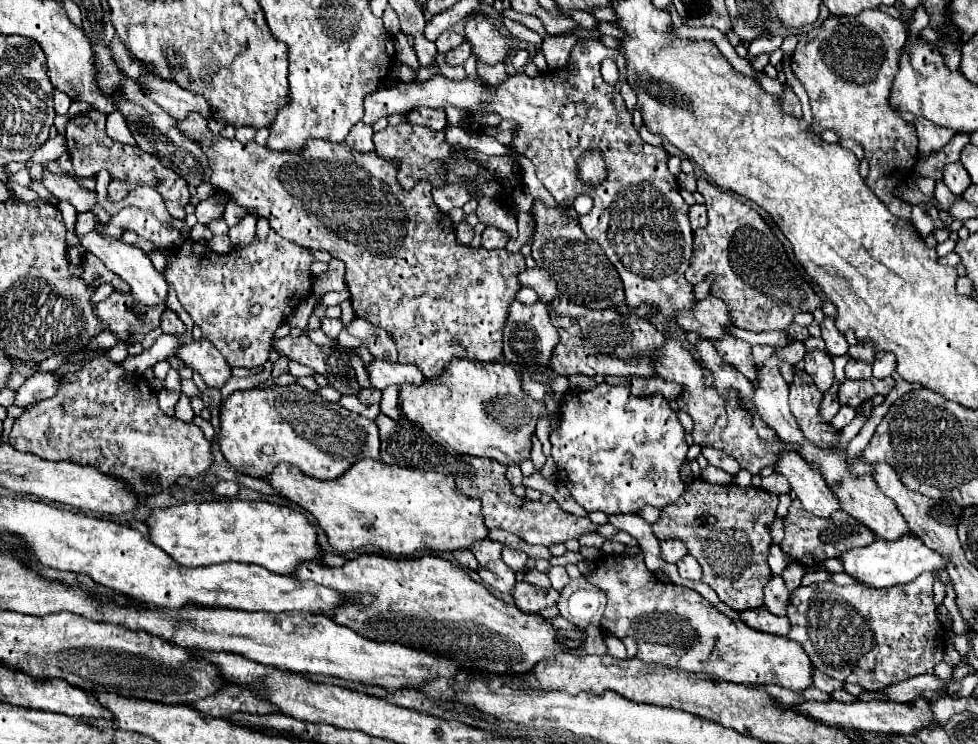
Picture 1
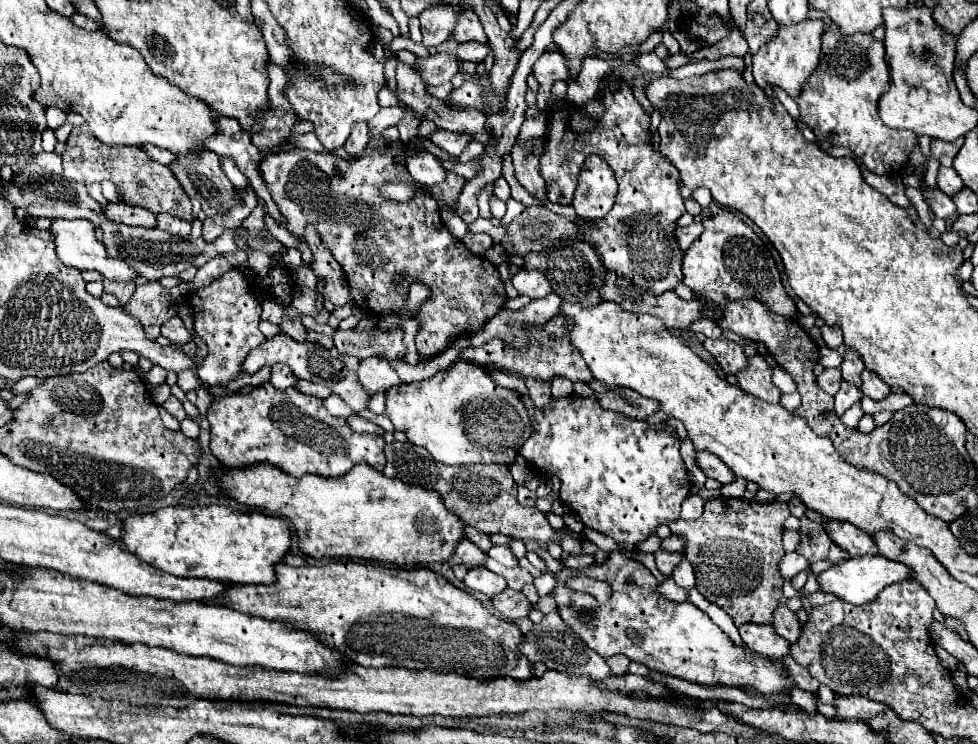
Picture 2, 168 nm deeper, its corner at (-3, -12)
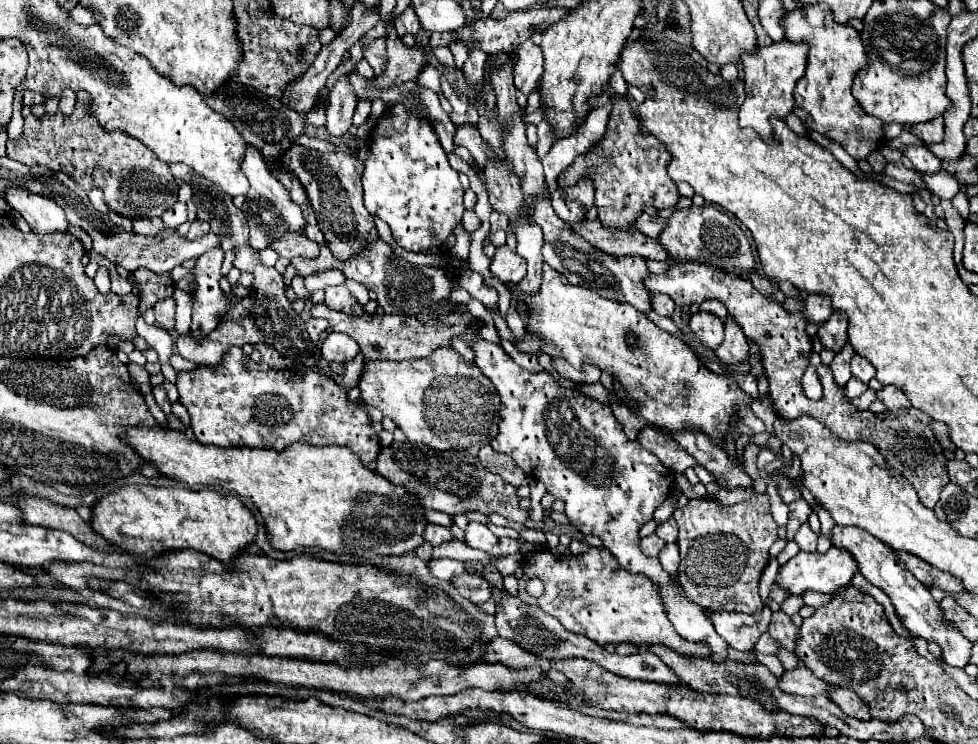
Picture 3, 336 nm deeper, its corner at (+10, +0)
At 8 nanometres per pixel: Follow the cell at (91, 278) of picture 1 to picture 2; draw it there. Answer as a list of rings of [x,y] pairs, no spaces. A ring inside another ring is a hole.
[[[113,283],[111,287],[113,287],[111,293],[119,299],[121,305],[125,305],[131,299],[133,291],[135,291],[135,283]]]

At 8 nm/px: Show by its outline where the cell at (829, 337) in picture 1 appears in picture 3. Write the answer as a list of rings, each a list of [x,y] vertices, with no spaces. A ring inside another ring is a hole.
[[[810,295],[806,301],[806,311],[804,311],[804,317],[808,323],[814,323],[814,325],[822,325],[826,323],[826,319],[832,315],[832,307],[830,307],[830,299],[822,297],[822,295]]]

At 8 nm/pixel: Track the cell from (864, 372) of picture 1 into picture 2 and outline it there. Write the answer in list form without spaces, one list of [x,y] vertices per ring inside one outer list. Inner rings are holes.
[[[845,349],[843,353],[843,361],[841,361],[841,371],[843,371],[843,379],[853,383],[853,385],[861,385],[861,371],[865,369],[863,359],[857,351]]]

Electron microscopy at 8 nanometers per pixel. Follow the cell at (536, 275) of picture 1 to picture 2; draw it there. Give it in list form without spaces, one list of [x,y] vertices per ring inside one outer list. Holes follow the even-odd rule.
[[[521,269],[513,279],[511,279],[513,287],[521,293],[521,295],[527,295],[531,299],[541,299],[545,295],[551,293],[551,285],[547,283],[547,277],[539,271],[527,271],[527,269]]]

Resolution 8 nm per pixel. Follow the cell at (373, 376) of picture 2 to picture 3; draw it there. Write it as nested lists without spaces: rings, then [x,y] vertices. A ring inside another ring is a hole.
[[[328,333],[320,351],[322,351],[322,359],[326,359],[328,363],[332,361],[346,363],[346,361],[352,361],[360,353],[360,347],[358,343],[354,343],[354,339],[350,339],[344,333]]]

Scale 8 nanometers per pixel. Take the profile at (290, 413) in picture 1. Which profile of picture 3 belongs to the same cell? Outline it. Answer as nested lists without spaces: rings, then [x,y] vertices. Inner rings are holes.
[[[234,347],[230,355],[226,355],[226,363],[222,367],[200,367],[198,371],[178,373],[176,381],[180,401],[190,413],[190,427],[196,439],[202,445],[222,445],[222,447],[260,447],[284,451],[296,441],[306,441],[314,447],[340,445],[360,455],[364,465],[372,463],[380,451],[380,441],[374,429],[370,427],[368,413],[346,399],[346,391],[338,387],[330,377],[318,373],[294,373],[294,371],[276,371],[266,363],[258,363],[254,367],[246,367],[242,349]]]

